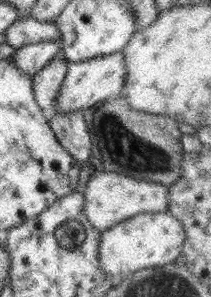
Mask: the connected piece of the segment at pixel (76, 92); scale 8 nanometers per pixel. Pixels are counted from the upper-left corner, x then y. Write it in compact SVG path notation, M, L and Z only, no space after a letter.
M121 51L111 55L93 57L85 61L68 62L68 70L57 94L52 112L68 113L68 111L92 111L107 100L118 98L126 84L126 63Z

